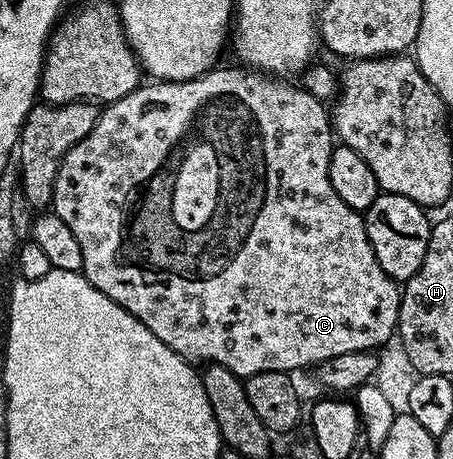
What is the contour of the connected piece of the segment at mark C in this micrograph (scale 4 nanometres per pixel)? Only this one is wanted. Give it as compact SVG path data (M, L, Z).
M236 66L237 68L221 67L214 67L213 71L204 72L202 76L196 76L194 80L166 80L164 82L142 83L140 88L135 89L134 92L127 94L123 98L119 98L114 104L104 105L100 109L91 134L87 134L87 138L75 142L75 146L71 146L71 150L67 150L67 154L61 159L61 165L59 166L51 211L59 218L63 218L63 222L67 222L68 228L71 229L71 234L75 234L75 242L79 242L79 251L83 254L81 272L85 279L89 281L89 284L95 286L95 290L107 294L107 298L111 298L111 302L115 302L123 310L130 312L139 322L143 322L143 326L147 326L147 330L151 330L151 334L155 334L155 338L159 338L159 342L163 342L168 348L178 352L187 362L205 360L206 365L227 366L227 370L231 370L236 376L242 378L263 374L264 372L297 374L300 368L305 368L308 364L316 366L323 363L324 360L335 358L339 354L377 350L380 344L387 343L391 338L394 339L399 310L401 309L402 289L399 287L398 281L389 277L383 270L383 266L379 266L379 258L375 258L375 250L371 250L371 242L367 238L364 215L354 210L351 206L347 206L347 202L343 202L343 198L339 198L339 194L335 194L335 190L331 186L329 155L335 147L335 129L330 109L326 107L322 100L315 98L304 88L290 82L288 79L274 78L272 75L262 74L245 66Z

